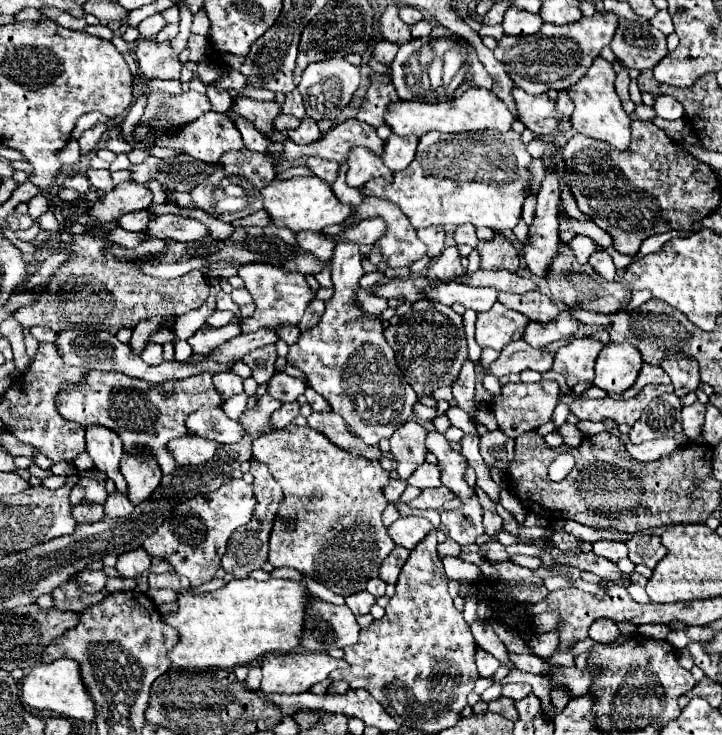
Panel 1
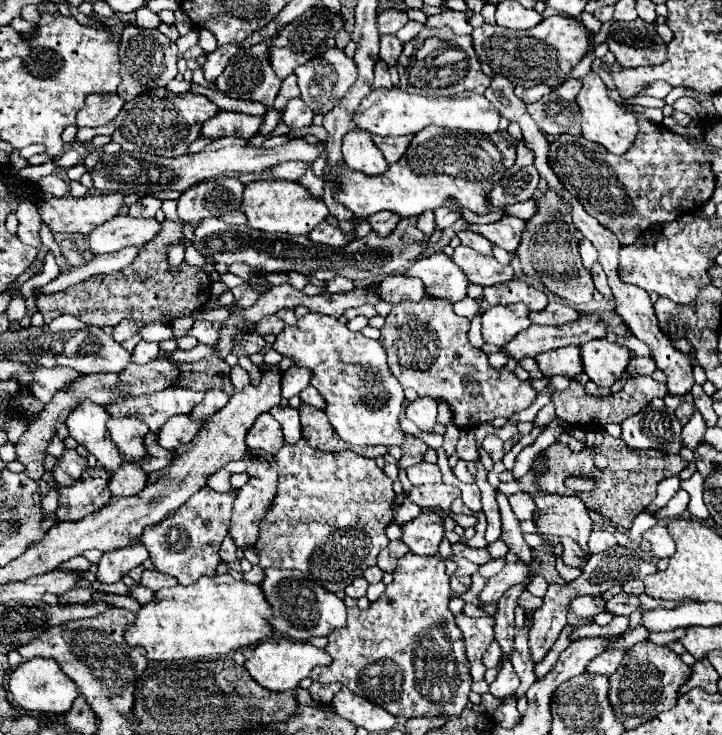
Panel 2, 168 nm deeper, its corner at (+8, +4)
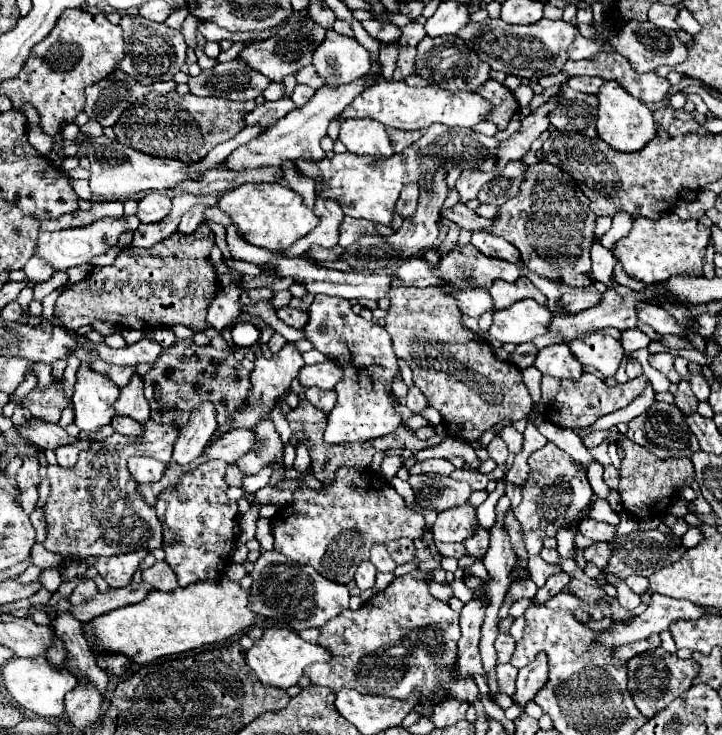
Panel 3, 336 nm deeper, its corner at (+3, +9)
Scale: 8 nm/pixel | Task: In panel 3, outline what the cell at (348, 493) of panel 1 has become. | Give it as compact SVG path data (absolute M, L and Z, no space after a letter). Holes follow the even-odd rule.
M341 467L337 471L337 479L333 485L325 485L325 491L313 491L299 481L299 489L295 491L295 501L287 507L281 507L279 513L271 519L275 549L285 557L315 567L323 577L335 583L349 583L355 575L359 563L369 559L369 549L373 543L387 543L391 539L417 539L425 533L425 519L421 513L411 511L403 497L389 485L389 481L381 479L377 473L369 469L347 469Z

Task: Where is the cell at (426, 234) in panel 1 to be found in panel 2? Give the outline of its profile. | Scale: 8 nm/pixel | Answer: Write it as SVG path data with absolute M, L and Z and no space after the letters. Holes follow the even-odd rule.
M438 208L434 212L434 222L436 222L436 228L440 228L440 230L452 226L458 218L460 218L460 214L456 210L450 210L450 208Z

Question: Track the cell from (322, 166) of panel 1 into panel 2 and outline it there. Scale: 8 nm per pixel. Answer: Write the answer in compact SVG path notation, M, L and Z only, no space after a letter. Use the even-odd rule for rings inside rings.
M290 160L290 162L284 162L284 164L278 164L276 168L270 170L272 178L282 178L282 180L300 180L300 176L304 174L304 168L310 168L308 162L302 162L302 160Z

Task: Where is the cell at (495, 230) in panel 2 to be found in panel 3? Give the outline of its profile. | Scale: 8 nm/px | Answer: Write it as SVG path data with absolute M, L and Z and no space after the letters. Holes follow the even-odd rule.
M457 203L455 207L441 211L441 217L453 221L455 225L459 225L461 229L467 229L467 231L487 231L487 229L493 225L493 219L477 217L477 215L475 215L471 209L467 209L463 203Z

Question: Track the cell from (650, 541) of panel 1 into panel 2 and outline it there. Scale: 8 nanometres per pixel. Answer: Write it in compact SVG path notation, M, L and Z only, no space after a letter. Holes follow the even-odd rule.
M652 526L642 534L646 542L650 542L650 552L654 558L670 558L676 550L674 540L668 538L668 532L664 526Z

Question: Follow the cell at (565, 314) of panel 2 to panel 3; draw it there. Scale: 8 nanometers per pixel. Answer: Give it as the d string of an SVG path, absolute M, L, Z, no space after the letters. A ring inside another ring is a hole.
M569 289L561 297L569 313L577 313L577 311L595 307L597 303L601 303L601 299L603 299L603 293L599 293L597 289Z

